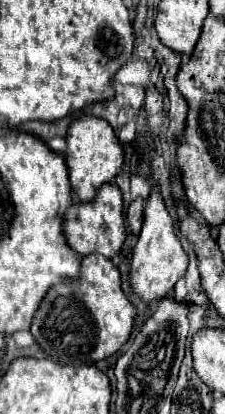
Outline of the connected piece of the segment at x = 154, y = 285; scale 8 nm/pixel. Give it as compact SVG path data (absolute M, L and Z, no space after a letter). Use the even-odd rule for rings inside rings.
M156 186L152 188L148 202L146 202L146 210L144 210L144 198L134 198L134 202L128 206L128 212L126 212L132 232L138 234L142 228L140 238L132 250L130 284L132 284L132 290L146 302L154 302L162 296L172 294L174 284L186 272L186 266L188 266L188 254L184 252L180 238L176 236L174 220L170 218L166 202L158 190L160 188ZM142 212L144 212L144 226L142 226Z

